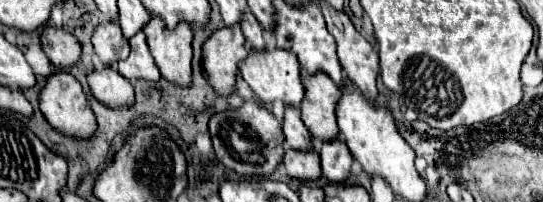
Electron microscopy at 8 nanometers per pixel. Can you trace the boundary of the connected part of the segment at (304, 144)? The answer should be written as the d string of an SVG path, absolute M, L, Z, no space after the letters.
M285 108L285 122L283 122L283 134L289 148L299 152L313 150L313 136L303 124L299 116L299 108Z

